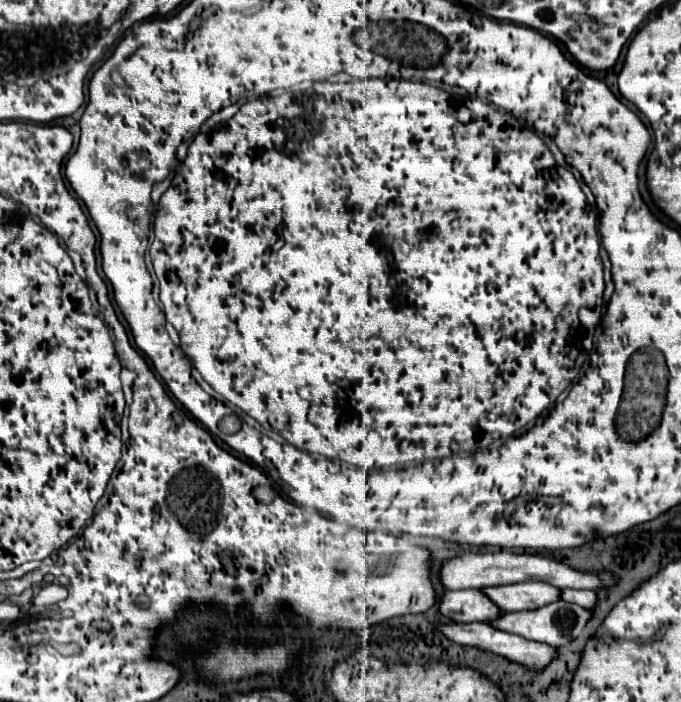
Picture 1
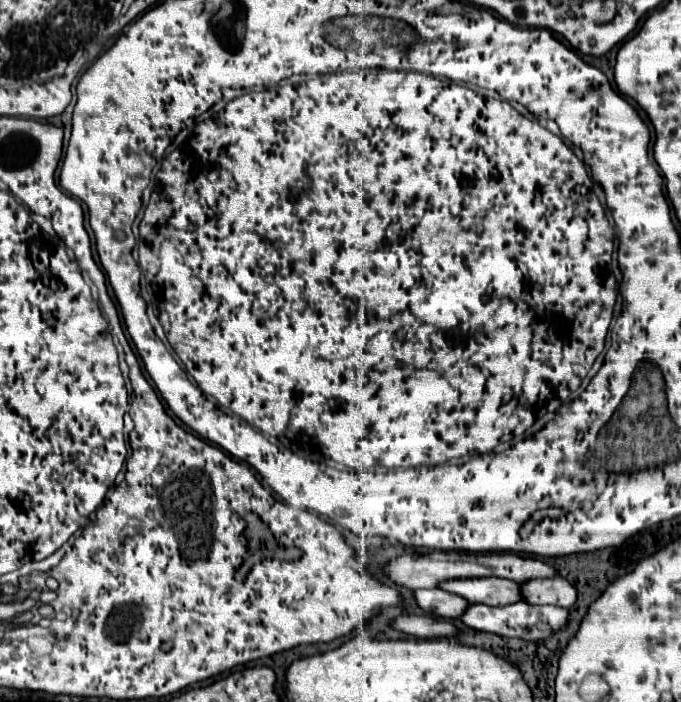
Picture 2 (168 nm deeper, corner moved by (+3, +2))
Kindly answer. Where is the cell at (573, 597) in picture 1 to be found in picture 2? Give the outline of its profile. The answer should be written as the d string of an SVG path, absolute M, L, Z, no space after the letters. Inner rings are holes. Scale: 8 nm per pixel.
M562 576L526 580L520 584L520 594L522 594L522 600L528 602L530 606L552 604L560 608L570 608L578 596L576 588Z

